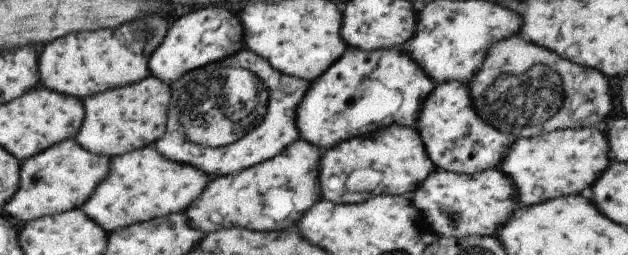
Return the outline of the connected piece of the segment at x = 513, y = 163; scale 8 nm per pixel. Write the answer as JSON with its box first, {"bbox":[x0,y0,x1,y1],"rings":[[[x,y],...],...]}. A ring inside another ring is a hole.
{"bbox":[498,128,611,206],"rings":[[[581,128],[558,129],[544,136],[518,137],[498,168],[513,180],[516,200],[522,206],[530,206],[558,197],[586,193],[611,164],[606,132],[596,128]]]}

